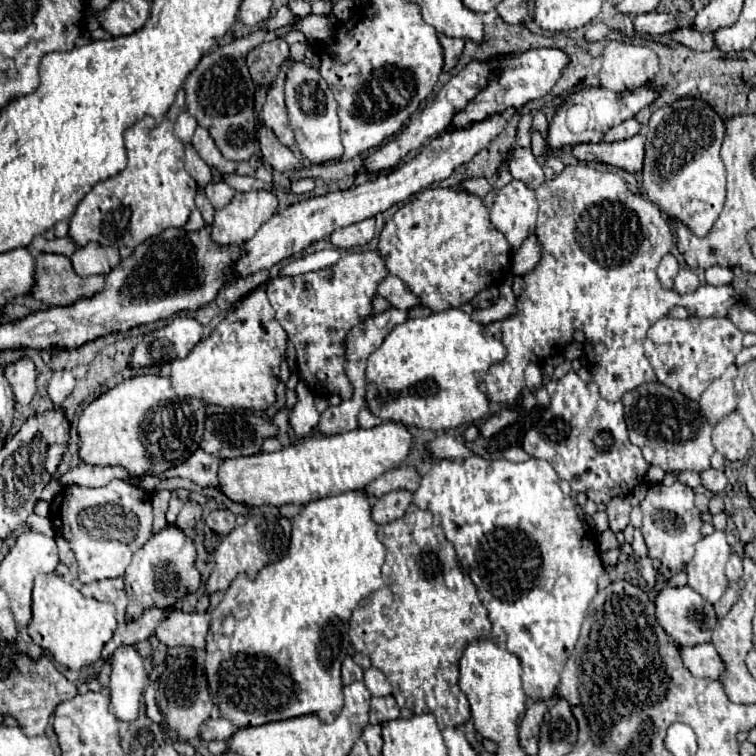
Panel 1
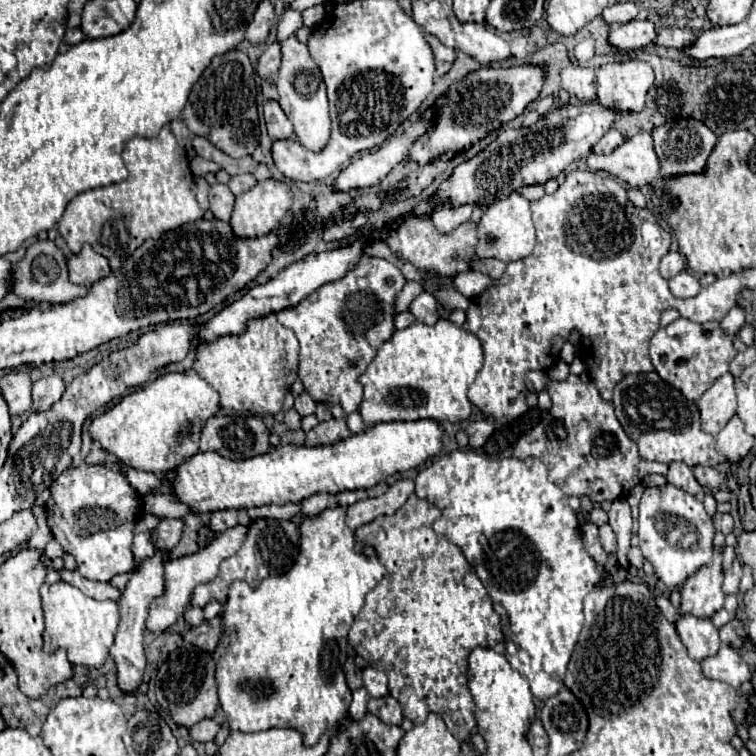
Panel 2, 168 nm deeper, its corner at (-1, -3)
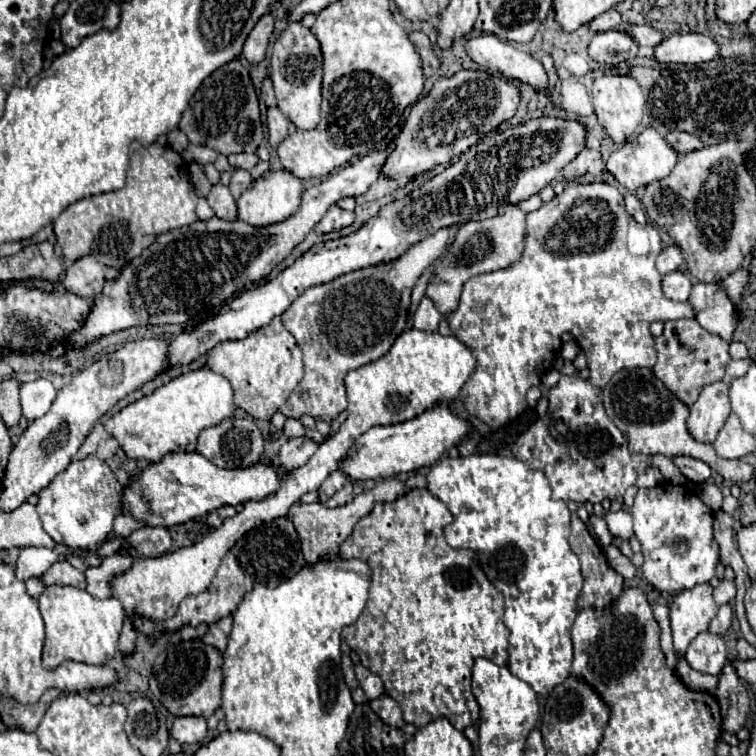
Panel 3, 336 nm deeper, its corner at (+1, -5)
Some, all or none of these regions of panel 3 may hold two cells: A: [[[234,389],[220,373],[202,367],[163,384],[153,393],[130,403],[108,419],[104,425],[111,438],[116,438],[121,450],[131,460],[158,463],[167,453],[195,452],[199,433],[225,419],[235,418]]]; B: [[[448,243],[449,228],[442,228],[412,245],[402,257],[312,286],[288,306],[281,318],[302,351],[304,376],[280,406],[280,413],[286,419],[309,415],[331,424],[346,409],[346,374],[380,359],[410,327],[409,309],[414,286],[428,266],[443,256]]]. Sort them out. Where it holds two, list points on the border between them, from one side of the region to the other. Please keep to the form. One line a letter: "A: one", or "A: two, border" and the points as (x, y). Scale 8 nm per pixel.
A: one
B: one

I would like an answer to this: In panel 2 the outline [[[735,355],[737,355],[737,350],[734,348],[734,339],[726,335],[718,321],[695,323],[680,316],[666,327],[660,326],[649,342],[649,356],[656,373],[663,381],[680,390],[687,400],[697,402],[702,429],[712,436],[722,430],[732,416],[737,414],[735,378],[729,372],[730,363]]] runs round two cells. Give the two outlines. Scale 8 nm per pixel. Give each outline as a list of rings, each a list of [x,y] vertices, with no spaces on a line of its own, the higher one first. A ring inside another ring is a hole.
[[[680,316],[666,327],[660,326],[649,342],[649,356],[656,373],[680,390],[687,400],[694,402],[698,402],[721,375],[729,372],[735,355],[734,339],[726,335],[718,321],[695,323]]]
[[[730,372],[715,381],[697,402],[702,420],[702,429],[715,436],[737,414],[735,378]]]

